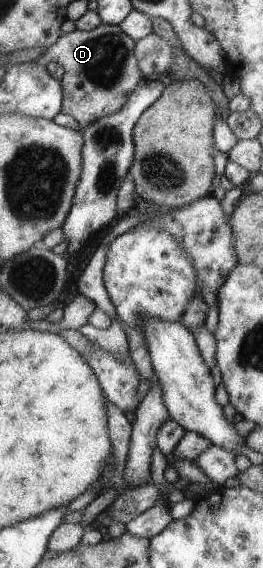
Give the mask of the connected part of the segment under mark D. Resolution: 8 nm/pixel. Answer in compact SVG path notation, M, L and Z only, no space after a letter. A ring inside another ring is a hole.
M100 22L88 31L75 27L71 32L61 33L34 61L45 67L50 60L56 60L62 66L60 112L76 120L78 131L84 130L102 116L116 113L142 79L143 75L133 54L134 42L117 25Z

